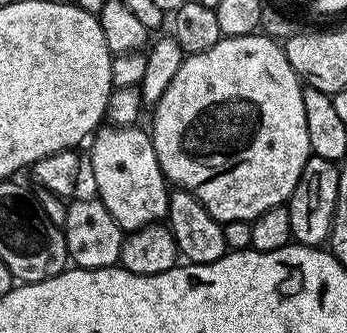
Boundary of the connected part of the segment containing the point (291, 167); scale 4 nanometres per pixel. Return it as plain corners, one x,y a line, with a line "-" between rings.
261,33
244,37
224,37
219,43
212,45
212,49
204,49
204,53
185,56
172,83
164,90
164,95
160,97
158,103
152,107
154,124
149,124
148,130
150,140
154,142
156,149
156,161
160,161
160,169
175,188
191,191
200,201
200,205
204,205
204,209
208,209
208,213
212,213
212,217
221,224
232,221
252,221
268,209
283,206
296,189
300,181
300,173
304,169
306,160
311,156
308,125
304,121
303,86
302,80
294,72
292,65
288,65
283,44

